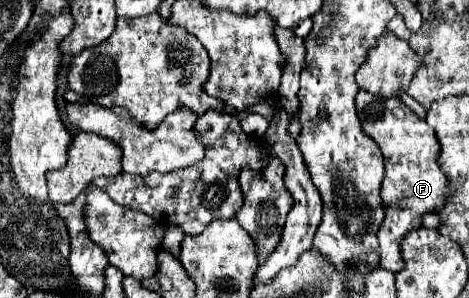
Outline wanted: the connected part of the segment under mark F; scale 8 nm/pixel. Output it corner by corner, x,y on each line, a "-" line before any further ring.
360,90
356,94
356,112
362,120
362,130
380,146
386,174
382,182
382,200
386,206
386,218
378,230
378,254
380,254
380,268
398,272
404,268
400,256
400,238
422,224
424,212
434,212
436,208
444,206
444,174
438,168
438,152
440,144
434,136
434,130
420,120
408,106
394,98
380,98
370,92

